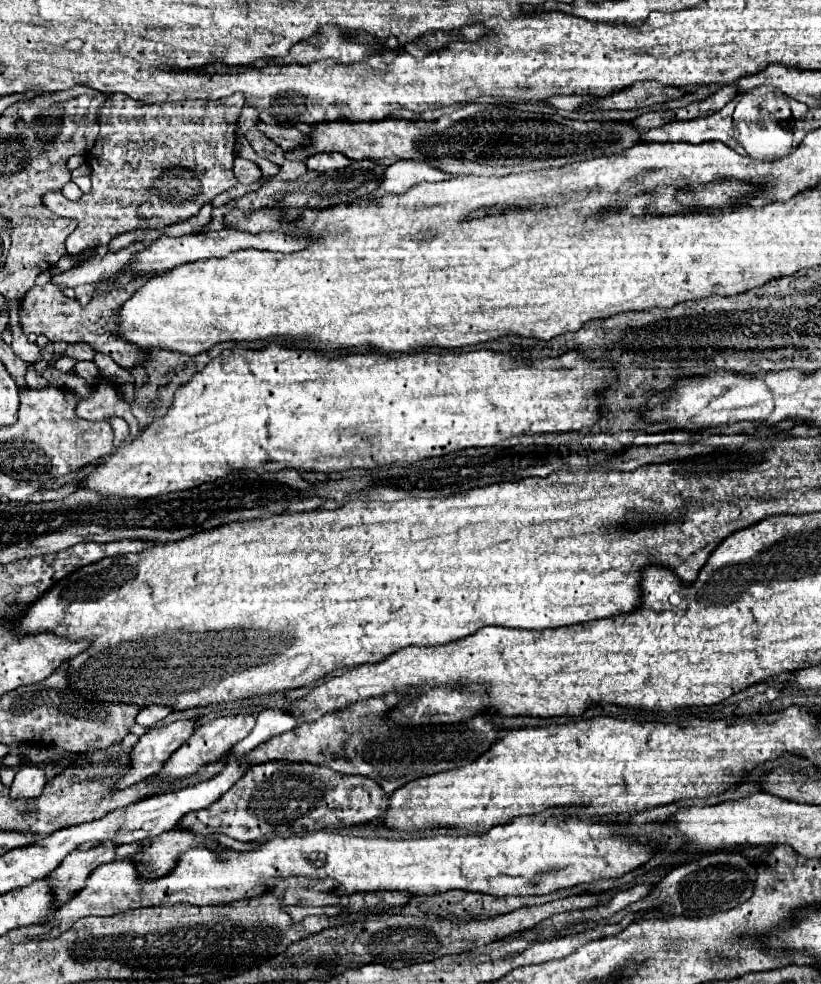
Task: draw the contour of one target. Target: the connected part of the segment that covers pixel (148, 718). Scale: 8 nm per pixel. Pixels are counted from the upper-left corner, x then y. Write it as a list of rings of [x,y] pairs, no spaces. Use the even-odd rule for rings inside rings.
[[[156,704],[146,706],[146,708],[142,708],[140,714],[136,716],[136,724],[140,724],[140,726],[154,726],[154,724],[158,724],[162,718],[166,718],[170,712],[172,712],[172,710],[166,708],[166,706],[156,706]]]

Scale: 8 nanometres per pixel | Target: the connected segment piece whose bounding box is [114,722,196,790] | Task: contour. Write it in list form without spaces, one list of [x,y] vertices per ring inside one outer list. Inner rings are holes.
[[[174,722],[162,728],[152,728],[130,750],[130,772],[122,776],[114,790],[124,790],[146,776],[156,774],[164,762],[192,736],[194,722]]]

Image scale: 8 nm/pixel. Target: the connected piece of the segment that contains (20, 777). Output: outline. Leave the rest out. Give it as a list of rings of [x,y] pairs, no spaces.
[[[36,764],[24,766],[16,772],[16,778],[10,786],[10,796],[12,798],[36,798],[42,794],[46,784],[44,770],[38,768]]]

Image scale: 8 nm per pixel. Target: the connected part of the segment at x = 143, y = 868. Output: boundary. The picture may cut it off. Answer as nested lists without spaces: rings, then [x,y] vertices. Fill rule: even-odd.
[[[170,830],[158,838],[148,838],[142,844],[146,844],[146,850],[134,856],[142,878],[158,878],[168,874],[174,868],[178,856],[186,852],[186,848],[196,848],[196,846],[220,848],[216,840],[180,830]]]

